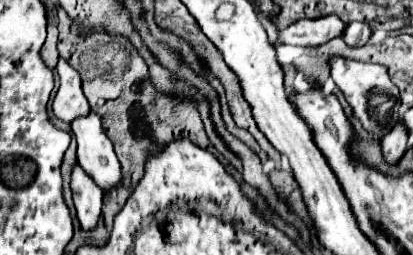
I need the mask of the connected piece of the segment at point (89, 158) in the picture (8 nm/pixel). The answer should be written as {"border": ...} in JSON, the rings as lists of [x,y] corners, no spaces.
{"border":[[[90,113],[88,117],[76,119],[72,123],[72,131],[78,143],[76,155],[80,167],[92,175],[94,183],[102,187],[104,193],[112,191],[112,187],[118,187],[122,179],[120,161],[116,159],[114,147],[100,125],[100,117]]]}

